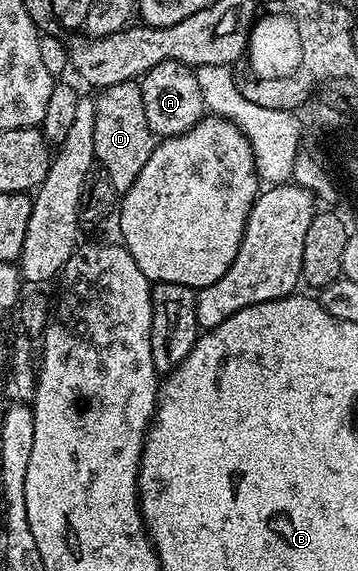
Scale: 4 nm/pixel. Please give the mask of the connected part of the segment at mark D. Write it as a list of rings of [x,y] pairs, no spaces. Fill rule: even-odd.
[[[137,80],[119,82],[110,88],[100,89],[95,96],[95,154],[100,171],[111,178],[111,186],[119,194],[131,190],[135,186],[135,178],[139,178],[139,170],[147,166],[147,158],[151,158],[155,147],[155,135],[148,125],[146,111],[143,106],[141,85]]]

